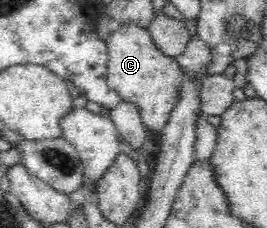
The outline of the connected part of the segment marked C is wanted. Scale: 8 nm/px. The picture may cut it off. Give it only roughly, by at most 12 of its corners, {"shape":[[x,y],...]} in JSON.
{"shape":[[146,28],[106,43],[107,83],[159,139],[185,76]]}

